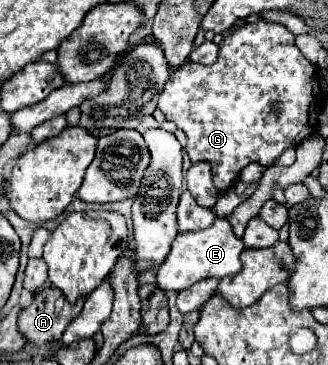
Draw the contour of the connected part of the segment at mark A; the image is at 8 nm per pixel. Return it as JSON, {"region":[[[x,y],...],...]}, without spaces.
{"region":[[[57,287],[35,293],[33,303],[19,313],[19,333],[31,345],[59,343],[67,325],[81,313],[83,299],[71,307]]]}

